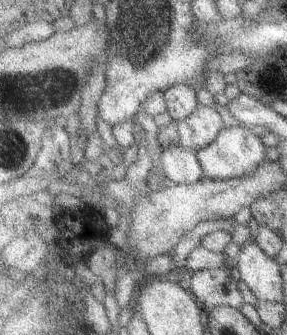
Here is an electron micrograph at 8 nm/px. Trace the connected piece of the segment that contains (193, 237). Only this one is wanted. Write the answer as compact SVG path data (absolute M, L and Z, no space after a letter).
M210 220L202 222L196 229L184 236L184 239L173 250L174 254L174 267L185 269L187 259L192 255L192 252L200 247L201 241L212 232L218 230L226 230L233 232L235 230L235 223L230 220Z

